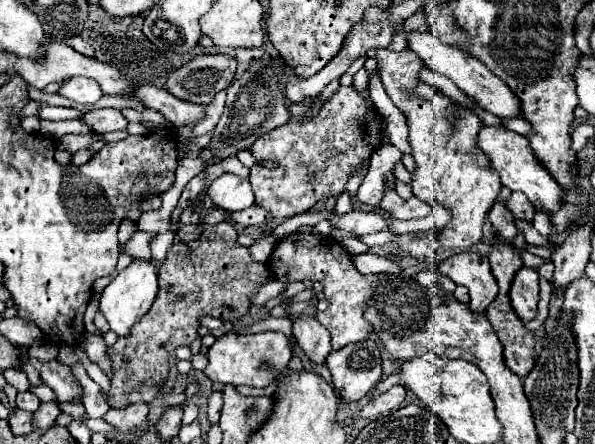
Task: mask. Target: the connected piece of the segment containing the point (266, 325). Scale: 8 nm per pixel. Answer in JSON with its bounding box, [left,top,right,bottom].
[231,316,293,338]

